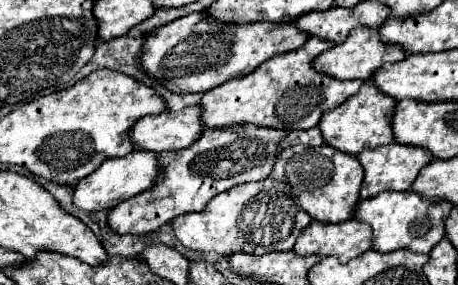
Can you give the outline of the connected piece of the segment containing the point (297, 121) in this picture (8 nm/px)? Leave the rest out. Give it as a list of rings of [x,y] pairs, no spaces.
[[[312,37],[300,49],[268,59],[252,75],[214,87],[200,101],[200,105],[204,107],[204,125],[208,129],[216,129],[234,123],[252,123],[260,127],[276,127],[286,131],[316,127],[324,113],[342,105],[362,85],[362,81],[338,81],[330,75],[318,73],[312,67],[314,59],[330,47],[334,47],[334,43],[320,37]]]

